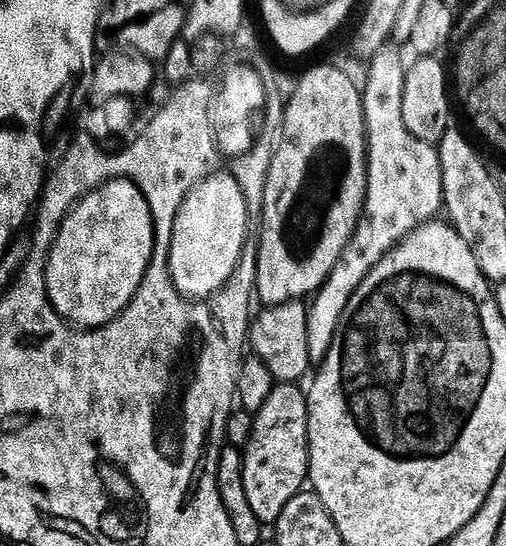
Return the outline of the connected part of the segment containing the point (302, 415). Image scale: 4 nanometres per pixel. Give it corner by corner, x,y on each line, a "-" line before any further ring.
278,383
275,385
257,411
253,412
250,439
242,451
242,472
244,473
244,493
252,504
252,513
264,525
273,525
284,505
307,486
310,474
310,449
306,442
306,391
298,383

